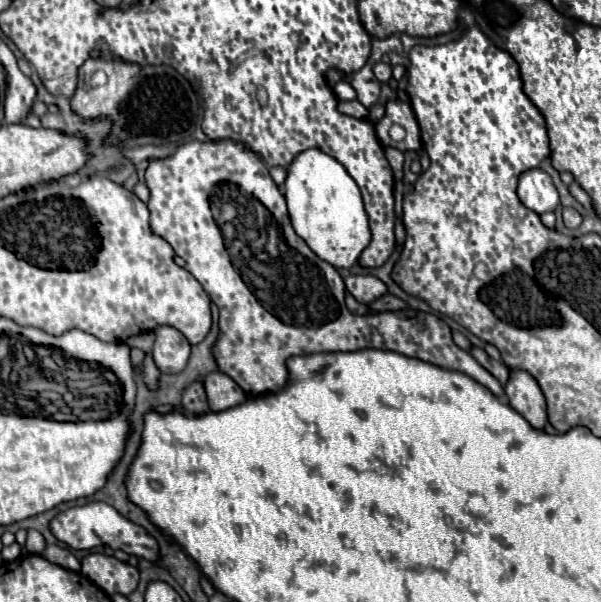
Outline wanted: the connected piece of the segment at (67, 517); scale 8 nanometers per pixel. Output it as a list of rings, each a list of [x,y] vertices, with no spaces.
[[[91,502],[91,504],[73,506],[65,512],[59,512],[49,522],[49,530],[59,542],[67,544],[71,550],[91,550],[97,546],[109,546],[111,550],[123,550],[127,554],[145,558],[149,562],[155,562],[159,556],[157,540],[151,538],[141,526],[123,518],[115,508],[109,508],[109,504],[105,502]]]

